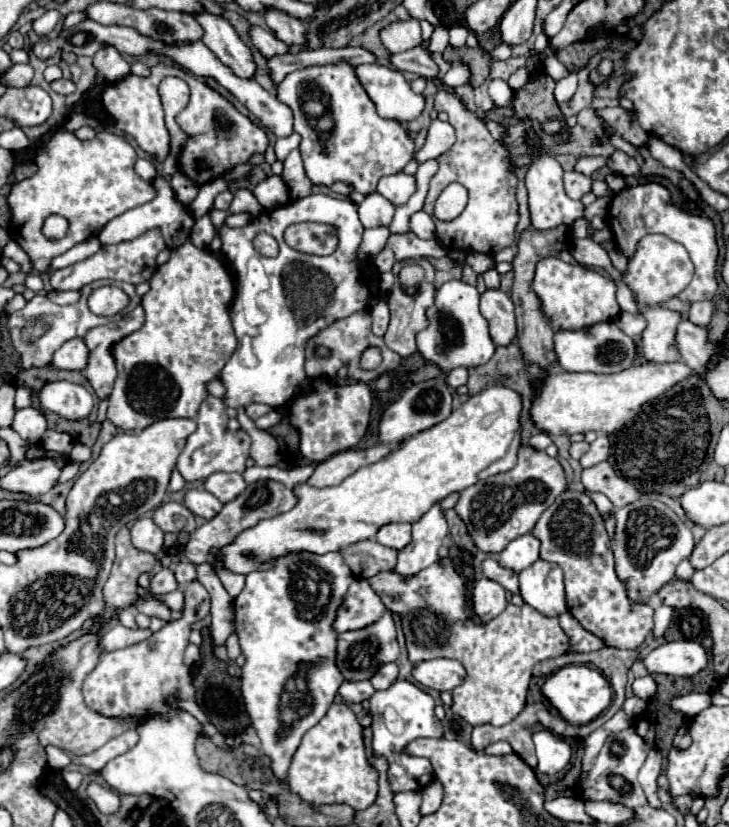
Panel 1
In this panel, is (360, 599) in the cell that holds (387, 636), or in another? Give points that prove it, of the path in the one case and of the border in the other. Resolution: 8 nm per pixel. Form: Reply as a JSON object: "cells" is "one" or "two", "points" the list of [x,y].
{"cells":"two","points":[[338,633],[365,628],[365,626],[380,620],[386,609]]}

